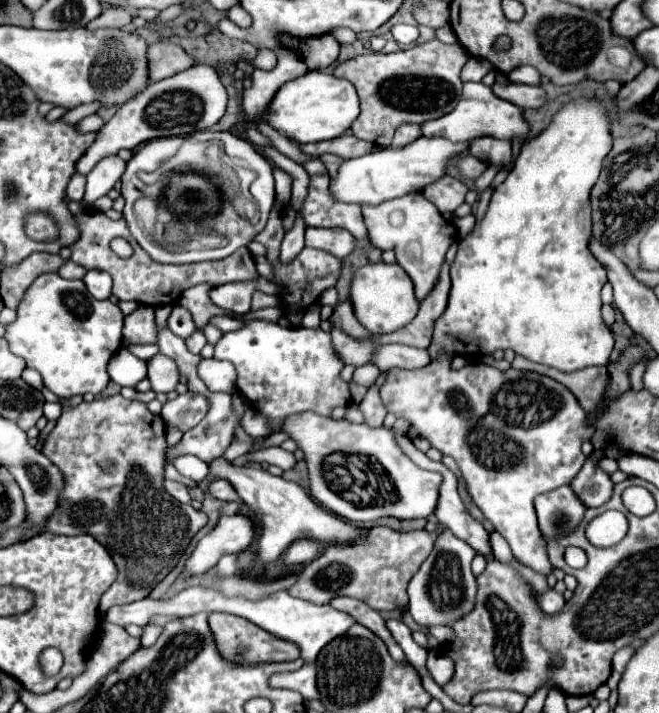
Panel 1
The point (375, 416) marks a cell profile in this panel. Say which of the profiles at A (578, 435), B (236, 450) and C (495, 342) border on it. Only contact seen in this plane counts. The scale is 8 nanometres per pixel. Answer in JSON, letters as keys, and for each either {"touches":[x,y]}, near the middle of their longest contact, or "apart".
{"A":{"touches":[379,393]},"B":"apart","C":"apart"}

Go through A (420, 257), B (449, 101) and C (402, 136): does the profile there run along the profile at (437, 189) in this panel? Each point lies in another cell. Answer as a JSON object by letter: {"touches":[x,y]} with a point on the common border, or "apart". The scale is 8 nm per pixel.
{"A":{"touches":[431,202]},"B":"apart","C":"apart"}

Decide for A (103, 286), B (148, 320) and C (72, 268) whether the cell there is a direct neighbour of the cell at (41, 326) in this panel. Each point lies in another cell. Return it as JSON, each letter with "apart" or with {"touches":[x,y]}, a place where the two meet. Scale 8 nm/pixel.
{"A":{"touches":[92,295]},"B":{"touches":[121,330]},"C":{"touches":[67,278]}}

